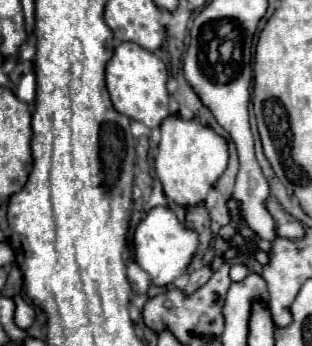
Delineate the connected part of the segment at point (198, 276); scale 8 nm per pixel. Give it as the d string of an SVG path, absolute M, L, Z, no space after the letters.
M205 264L205 266L201 266L199 270L195 270L193 274L191 274L191 280L189 280L189 284L183 288L187 294L191 294L193 290L197 290L199 286L203 286L209 278L211 278L211 274L213 274L213 270L211 270L211 264Z

